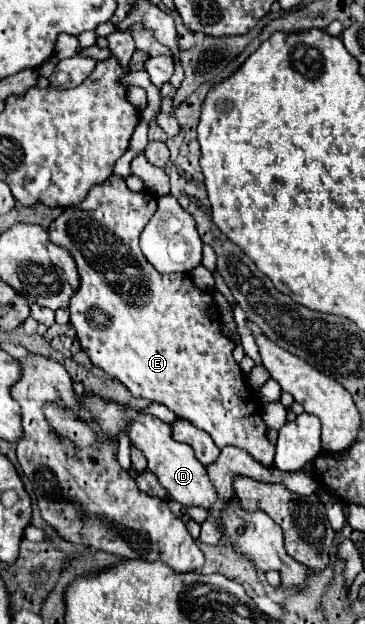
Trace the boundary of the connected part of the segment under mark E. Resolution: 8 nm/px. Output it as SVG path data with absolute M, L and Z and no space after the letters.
M110 175L108 181L104 181L102 185L94 185L86 199L74 207L66 207L64 213L50 225L48 233L50 233L50 239L60 245L60 247L66 247L70 249L76 265L78 265L78 273L80 273L80 289L76 291L76 295L72 295L72 301L70 301L70 323L76 327L76 333L78 333L78 339L80 339L80 345L82 349L86 351L86 355L90 357L90 361L100 367L102 371L106 371L110 377L118 379L122 385L128 387L128 391L134 395L134 397L144 397L148 401L154 401L154 403L162 403L166 405L170 411L174 411L176 415L182 415L182 417L188 417L188 421L192 421L196 427L204 429L216 443L218 449L226 447L226 445L232 445L232 447L240 447L244 449L248 455L252 455L258 463L262 463L264 467L272 467L274 463L274 443L268 441L266 437L266 423L262 421L261 404L258 403L258 399L254 397L254 393L250 391L248 383L246 383L246 377L242 375L238 363L234 361L232 357L232 349L234 349L234 343L230 339L226 339L220 331L220 311L216 307L216 301L212 297L212 293L208 291L202 291L198 289L190 275L188 273L158 273L156 269L152 269L152 265L146 261L146 257L142 255L140 251L140 245L138 245L138 239L140 239L140 233L142 229L146 227L146 223L152 219L152 215L156 213L156 197L152 193L132 193L128 187L126 187L126 181L122 177L116 177L116 175Z

